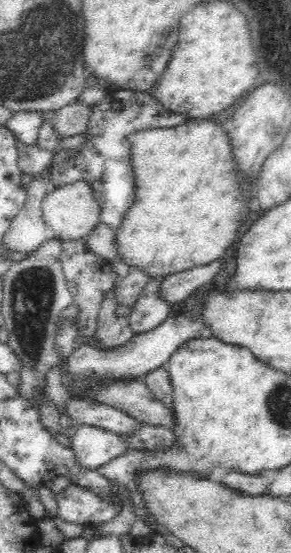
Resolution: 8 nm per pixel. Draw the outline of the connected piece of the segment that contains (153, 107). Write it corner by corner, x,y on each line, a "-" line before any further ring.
114,89
114,90
108,90
106,97
102,100
97,102
97,104
91,106
91,114
89,114
89,124
87,127
87,130
85,130
85,136
87,136
87,140
79,147
75,149
75,152
73,152
74,156
73,158
67,158
65,162
57,162
55,166
53,166
53,169
51,170
51,183
53,187
60,187
63,186
66,182
73,182
77,180
84,180
89,186
92,188
93,196
96,197
97,202
100,206
100,222
103,224
106,224
109,228
112,228
114,231
117,230
121,226
121,223
123,222
123,216
125,216
125,212
129,210
129,207
133,203
133,200
135,199
135,175
133,172
133,167
131,164
131,149
129,149
129,141
128,136
131,133
139,132
139,130
149,130
149,128
173,128
176,126
179,126
180,124
183,124
185,121
188,121
189,119
187,116
183,116
177,113
172,113
167,110
165,110
165,107
153,96
150,94
149,91
141,91
141,92
133,92
127,89

